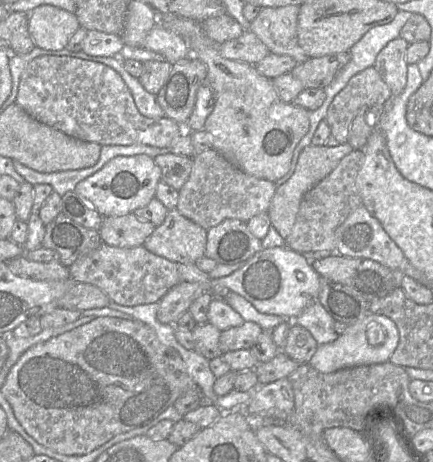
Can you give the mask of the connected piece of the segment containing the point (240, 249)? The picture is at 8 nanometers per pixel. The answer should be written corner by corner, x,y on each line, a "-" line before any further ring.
225,219
207,230
204,256
218,264
246,262
261,251
261,240
239,219

